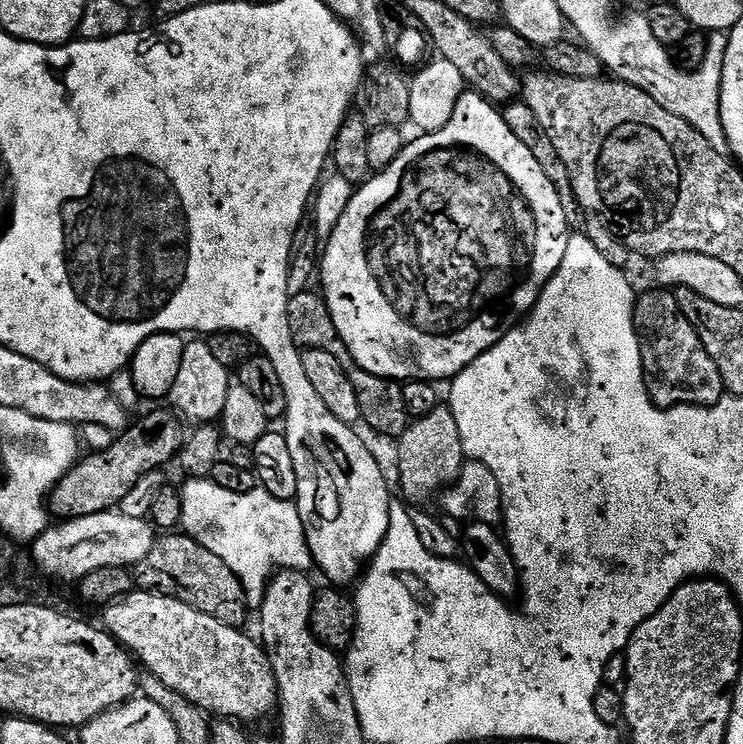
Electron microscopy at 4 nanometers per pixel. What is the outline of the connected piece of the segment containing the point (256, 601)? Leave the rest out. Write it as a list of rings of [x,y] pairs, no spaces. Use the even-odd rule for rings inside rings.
[[[188,478],[183,482],[179,489],[183,531],[234,570],[249,609],[260,609],[268,581],[277,570],[307,573],[313,567],[304,523],[293,501],[274,498],[274,494],[263,490],[234,494],[222,490],[210,478]]]

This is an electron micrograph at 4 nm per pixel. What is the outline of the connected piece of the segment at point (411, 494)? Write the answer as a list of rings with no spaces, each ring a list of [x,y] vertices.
[[[447,406],[436,407],[425,417],[413,419],[407,430],[398,437],[397,444],[400,444],[396,448],[396,472],[400,475],[400,492],[405,496],[403,499],[409,505],[416,504],[412,506],[427,505],[424,503],[431,496],[439,497],[445,488],[451,488],[466,463],[466,457],[462,450],[462,436],[458,434],[458,422],[454,422],[452,409]]]

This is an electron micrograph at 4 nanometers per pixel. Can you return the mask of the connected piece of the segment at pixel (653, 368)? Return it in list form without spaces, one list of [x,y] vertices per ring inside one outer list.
[[[668,290],[659,291],[641,291],[637,295],[636,309],[630,321],[636,327],[650,398],[659,408],[677,408],[683,404],[709,408],[726,394],[722,374],[718,374],[714,358],[706,354],[706,346],[702,346],[694,326],[690,326],[686,314],[682,314],[675,295]]]

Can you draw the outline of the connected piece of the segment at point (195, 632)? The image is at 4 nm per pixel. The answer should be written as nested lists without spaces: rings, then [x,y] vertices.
[[[133,590],[129,596],[115,600],[103,612],[102,624],[109,636],[123,644],[141,665],[144,663],[151,675],[159,678],[170,690],[182,694],[182,698],[205,713],[217,712],[217,717],[245,722],[244,720],[264,720],[271,712],[273,715],[277,711],[278,689],[268,653],[255,639],[252,641],[244,630],[218,622],[218,618],[210,618],[210,614],[202,614],[202,610],[186,606],[186,602],[139,590]]]

